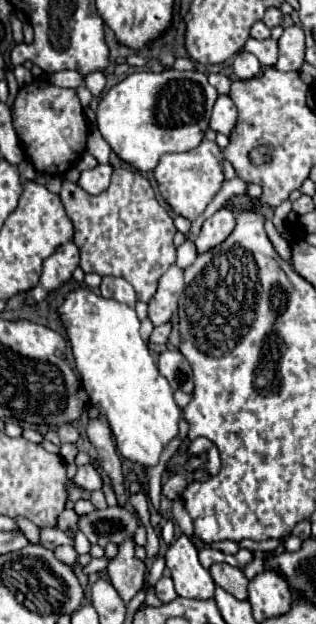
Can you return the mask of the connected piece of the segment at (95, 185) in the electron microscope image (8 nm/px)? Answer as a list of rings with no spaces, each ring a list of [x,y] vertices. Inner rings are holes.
[[[97,164],[93,170],[81,172],[79,186],[83,190],[87,190],[89,194],[101,194],[103,190],[109,188],[111,174],[113,174],[113,166],[111,164]]]

